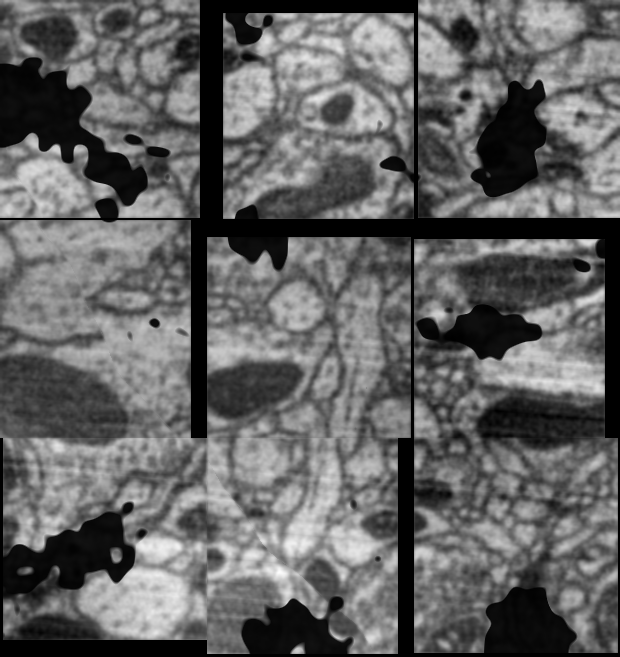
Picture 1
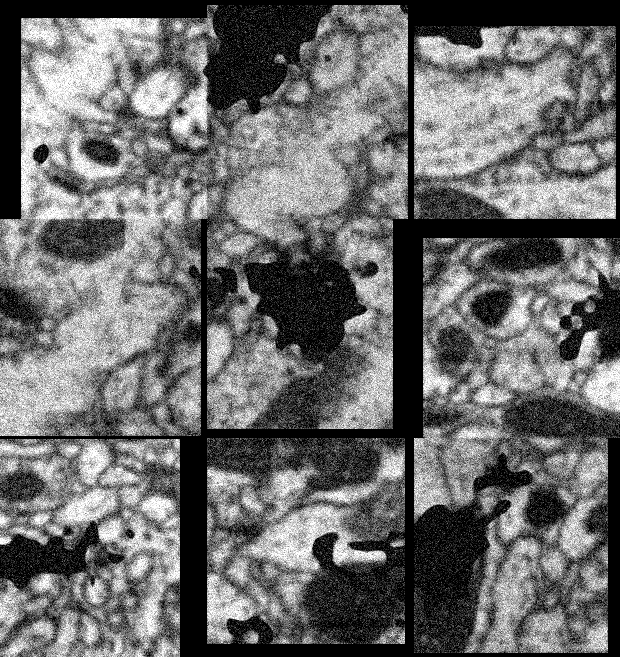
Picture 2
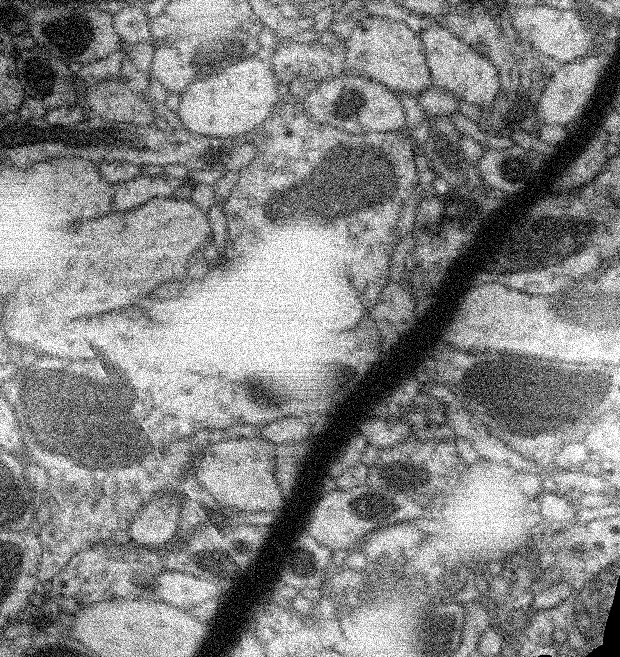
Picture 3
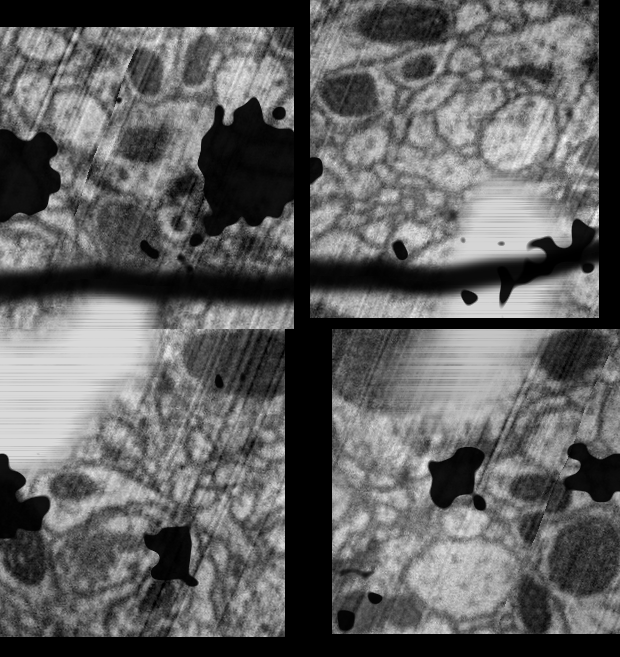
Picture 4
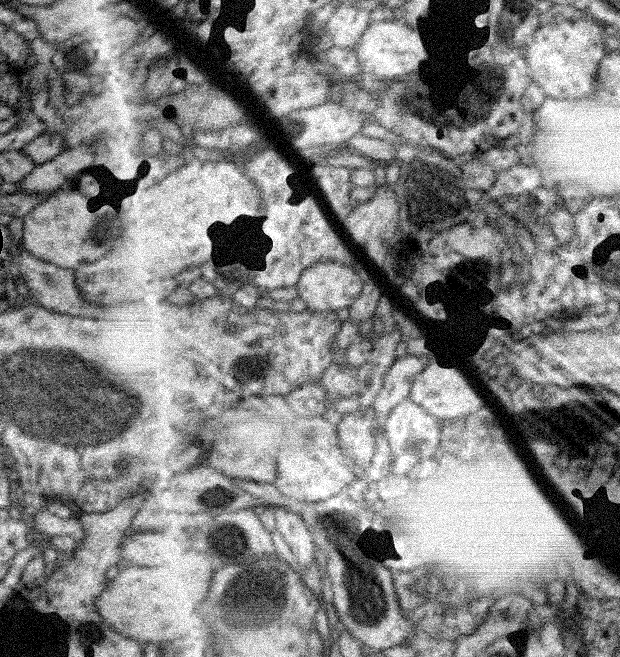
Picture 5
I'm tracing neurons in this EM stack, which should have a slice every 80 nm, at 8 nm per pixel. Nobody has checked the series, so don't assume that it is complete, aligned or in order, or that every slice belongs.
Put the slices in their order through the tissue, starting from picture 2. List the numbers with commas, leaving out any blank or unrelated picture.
2, 3, 1, 4, 5

